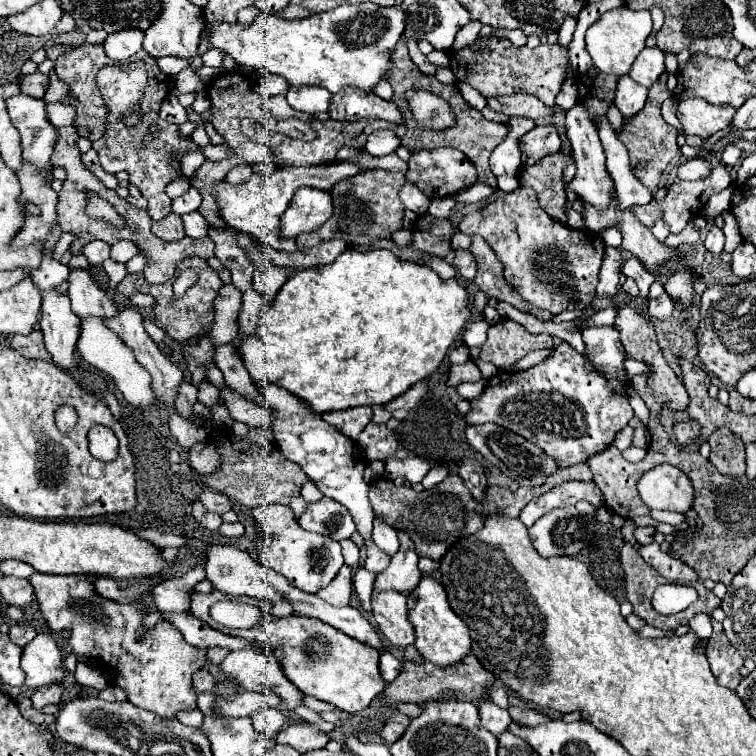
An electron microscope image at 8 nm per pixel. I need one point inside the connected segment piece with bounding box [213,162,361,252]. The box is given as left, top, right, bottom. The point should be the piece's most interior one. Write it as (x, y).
(254, 206)

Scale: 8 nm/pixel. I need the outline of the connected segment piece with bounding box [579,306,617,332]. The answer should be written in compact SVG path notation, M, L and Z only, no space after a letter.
M609 306L583 320L579 325L579 331L581 332L583 328L588 326L612 326L616 316L617 309L614 306Z

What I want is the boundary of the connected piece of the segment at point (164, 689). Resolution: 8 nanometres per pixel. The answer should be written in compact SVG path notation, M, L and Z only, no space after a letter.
M31 574L29 578L31 586L35 588L35 596L41 608L41 614L53 634L57 632L69 632L69 646L77 656L85 656L89 660L101 658L109 682L113 686L119 686L127 692L127 700L143 710L155 712L161 718L177 718L179 712L191 712L197 708L197 694L191 684L193 672L205 666L207 662L207 650L197 648L185 642L181 632L165 620L159 620L153 628L143 628L143 618L147 616L147 610L143 602L115 602L107 600L101 594L97 594L93 582L89 576L49 576L49 574Z

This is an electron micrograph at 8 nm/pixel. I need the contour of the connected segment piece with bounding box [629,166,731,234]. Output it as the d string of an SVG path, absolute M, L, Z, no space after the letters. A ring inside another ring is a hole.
M719 166L719 168L713 168L711 176L703 178L703 180L671 184L669 190L667 190L667 196L665 196L661 202L655 202L655 200L653 200L653 202L649 202L649 204L645 204L645 206L631 206L629 210L633 212L633 216L635 216L637 220L641 220L641 222L643 222L645 226L649 226L649 228L653 226L653 222L655 222L657 218L663 218L663 220L669 224L671 232L673 232L673 234L679 234L679 232L687 226L687 220L689 220L691 216L695 216L695 214L701 212L701 208L705 206L705 202L709 200L709 196L715 194L715 192L725 190L729 184L731 184L731 176L729 176L727 168Z

